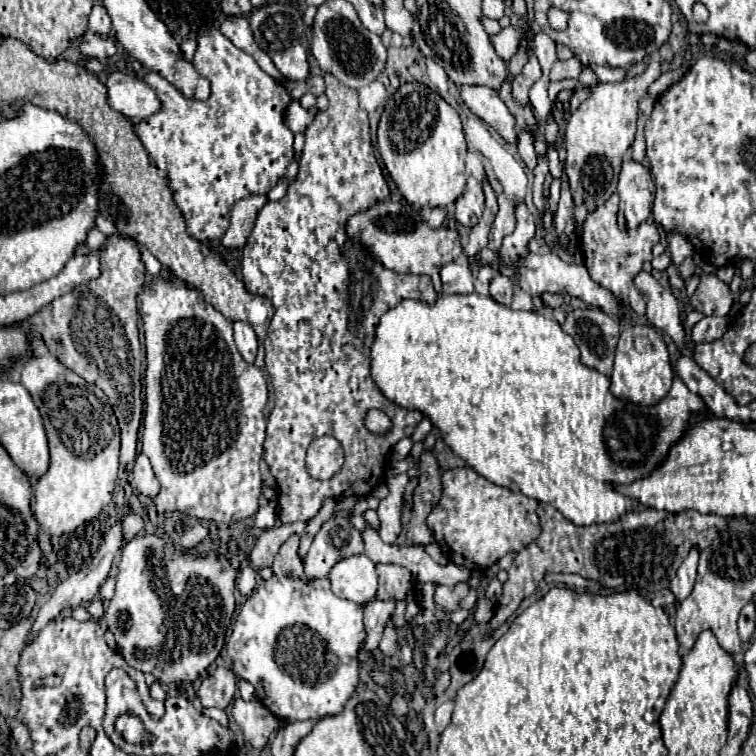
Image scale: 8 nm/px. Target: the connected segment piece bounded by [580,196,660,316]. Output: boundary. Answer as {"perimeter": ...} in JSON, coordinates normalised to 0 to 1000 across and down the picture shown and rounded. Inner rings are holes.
{"perimeter":[[[810,259],[799,272],[788,275],[772,294],[772,310],[767,315],[767,328],[775,341],[775,352],[780,360],[780,368],[794,376],[796,381],[815,389],[825,402],[831,402],[841,415],[852,415],[854,405],[847,394],[847,386],[836,378],[836,368],[849,357],[849,349],[862,341],[862,325],[873,317],[870,302],[860,296],[847,296],[841,304],[823,307],[815,296],[815,280],[817,280],[817,262]]]}

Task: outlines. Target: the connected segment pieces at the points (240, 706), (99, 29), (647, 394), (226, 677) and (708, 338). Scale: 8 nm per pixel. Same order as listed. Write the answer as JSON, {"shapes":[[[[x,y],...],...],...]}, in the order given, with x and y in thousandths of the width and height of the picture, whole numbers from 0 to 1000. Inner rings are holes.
{"shapes":[[[[312,923],[304,947],[317,960],[323,979],[341,992],[349,989],[357,971],[370,960],[370,952],[344,926],[325,929],[320,923]]],[[[130,3],[130,5],[122,11],[116,40],[119,40],[122,45],[130,45],[130,48],[143,48],[143,45],[146,45],[148,32],[146,32],[146,24],[143,24],[135,3]]],[[[831,431],[817,450],[812,492],[807,500],[807,519],[820,529],[862,537],[870,534],[884,521],[889,500],[892,489],[876,444],[860,431]]],[[[288,881],[278,894],[267,897],[262,921],[267,926],[270,937],[286,934],[286,937],[299,937],[312,918],[312,892],[307,892],[304,884]]],[[[931,418],[923,429],[918,429],[918,434],[913,439],[913,452],[918,452],[918,455],[942,452],[942,450],[960,442],[963,429],[966,429],[966,423],[960,418],[958,421],[952,421],[952,418]]]]}

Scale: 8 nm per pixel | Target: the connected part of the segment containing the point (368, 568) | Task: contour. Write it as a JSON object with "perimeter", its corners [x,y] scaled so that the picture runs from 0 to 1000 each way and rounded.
{"perimeter":[[[481,733],[450,741],[437,754],[434,765],[439,770],[439,783],[447,791],[458,791],[474,799],[487,799],[497,791],[500,759],[495,754],[495,743]]]}

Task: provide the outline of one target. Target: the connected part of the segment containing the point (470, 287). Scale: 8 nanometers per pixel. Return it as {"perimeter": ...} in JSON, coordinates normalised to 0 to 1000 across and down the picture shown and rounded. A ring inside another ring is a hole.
{"perimeter":[[[601,344],[587,357],[582,357],[587,389],[622,389],[627,386],[627,368],[622,349],[614,344]]]}

